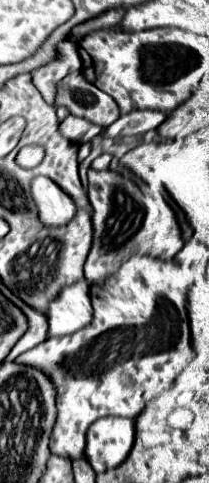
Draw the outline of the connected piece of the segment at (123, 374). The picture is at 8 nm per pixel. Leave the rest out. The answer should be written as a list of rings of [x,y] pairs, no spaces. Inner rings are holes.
[[[133,255],[103,285],[91,287],[95,315],[85,329],[63,337],[49,337],[17,357],[17,363],[41,367],[55,381],[59,413],[53,427],[53,453],[71,461],[83,457],[85,429],[93,421],[107,415],[135,419],[145,409],[145,405],[155,395],[169,389],[177,379],[177,373],[181,373],[191,363],[193,347],[187,315],[189,285],[191,277],[183,273],[183,267],[177,261],[161,261],[149,255]]]

